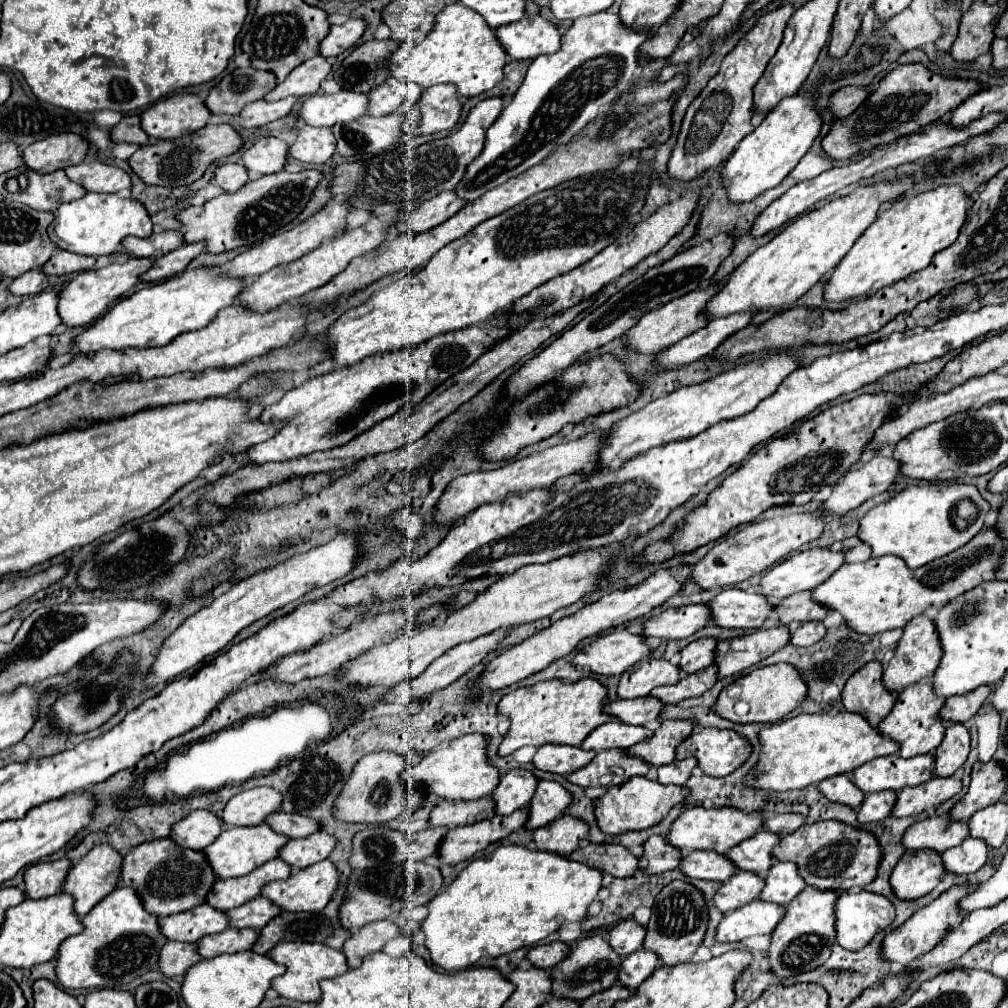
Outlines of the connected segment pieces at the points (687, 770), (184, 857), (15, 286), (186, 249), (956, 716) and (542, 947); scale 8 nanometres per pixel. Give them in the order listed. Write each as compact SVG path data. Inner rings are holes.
M684 758L680 762L672 762L666 766L658 768L658 782L662 784L686 784L686 780L690 778L692 770L698 766L696 758Z
M156 838L132 848L130 854L126 854L118 886L134 888L148 912L170 916L204 904L218 880L220 878L212 870L204 852L186 850L172 838Z
M30 270L14 278L14 282L10 284L10 290L16 296L30 296L30 294L40 294L48 286L50 286L48 276L42 270Z
M196 242L196 244L182 244L182 248L168 252L160 258L154 260L154 266L146 272L146 276L142 276L144 282L160 282L166 278L172 278L174 274L180 274L186 270L186 266L200 254L206 250L204 242Z
M990 686L968 692L966 696L950 696L942 706L942 718L946 722L968 722L984 704L990 694Z
M548 942L548 944L538 944L528 952L528 960L544 970L552 970L556 964L560 964L566 956L570 954L570 946L566 942Z

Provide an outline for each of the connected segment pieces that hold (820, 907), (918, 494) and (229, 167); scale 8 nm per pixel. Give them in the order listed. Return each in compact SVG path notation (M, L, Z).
M806 886L788 906L786 916L772 932L772 944L768 948L768 956L772 960L772 970L784 978L794 976L798 972L808 972L822 966L836 942L836 924L834 924L834 908L842 890L818 890Z
M930 482L924 486L908 486L906 490L902 490L898 496L890 498L888 502L874 506L862 518L860 538L872 546L874 556L894 554L894 556L900 556L910 568L918 568L918 566L924 566L924 564L928 564L940 556L946 556L946 554L954 552L956 548L964 546L966 542L970 542L970 538L974 538L982 530L984 518L988 512L990 512L988 500L982 498L978 488L972 484Z
M224 164L224 166L216 168L214 174L216 174L214 184L218 184L220 188L224 188L228 192L236 192L236 190L244 188L244 184L250 182L248 170L242 164Z

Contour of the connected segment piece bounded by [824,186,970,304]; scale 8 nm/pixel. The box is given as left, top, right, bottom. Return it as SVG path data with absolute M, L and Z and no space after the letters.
M940 186L894 202L892 208L882 210L876 216L848 254L838 262L830 278L824 282L824 300L838 304L858 296L872 296L876 290L926 268L936 252L948 248L958 238L968 206L968 196L956 186Z

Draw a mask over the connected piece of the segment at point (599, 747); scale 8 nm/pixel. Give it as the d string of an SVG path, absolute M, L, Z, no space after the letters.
M612 720L612 722L598 726L596 730L592 730L588 734L588 738L582 742L582 748L594 750L594 752L602 752L608 748L630 748L630 746L642 742L644 738L650 738L652 734L654 732L644 726L632 726L632 724L624 724L620 720Z

